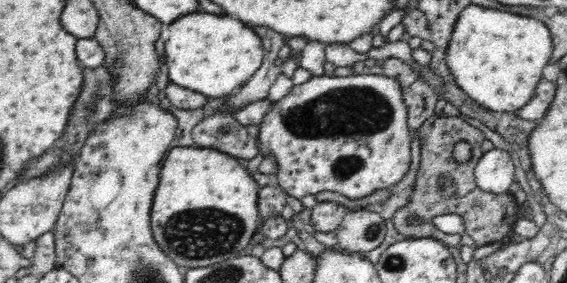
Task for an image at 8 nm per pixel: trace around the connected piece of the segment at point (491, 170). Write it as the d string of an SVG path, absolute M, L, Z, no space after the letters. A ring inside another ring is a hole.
M493 148L481 155L475 165L475 182L483 191L500 194L509 192L515 179L515 166L506 150Z

